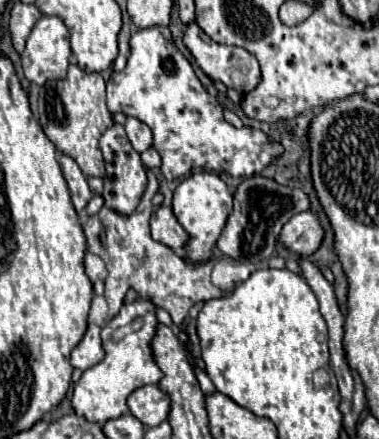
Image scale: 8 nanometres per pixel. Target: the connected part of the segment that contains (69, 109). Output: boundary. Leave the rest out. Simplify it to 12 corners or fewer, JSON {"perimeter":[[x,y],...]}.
{"perimeter":[[69,65],[39,91],[39,123],[87,177],[113,125],[105,81]]}

